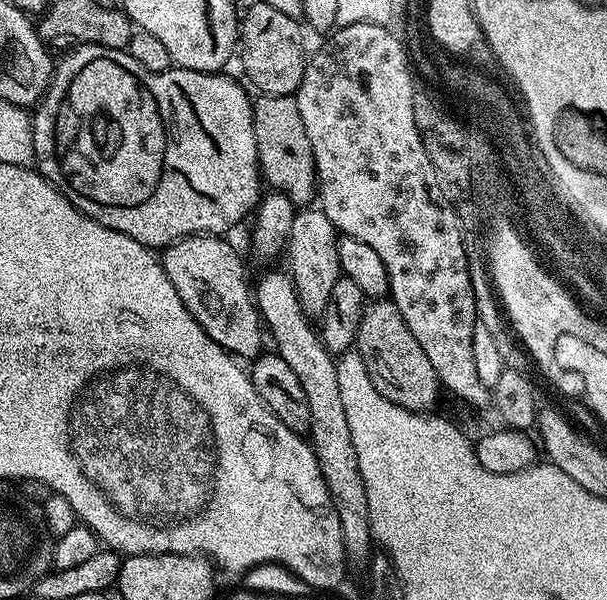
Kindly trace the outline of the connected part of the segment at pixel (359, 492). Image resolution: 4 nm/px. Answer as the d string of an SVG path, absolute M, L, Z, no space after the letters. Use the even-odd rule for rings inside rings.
M283 269L272 270L260 278L260 283L255 283L254 297L256 306L260 309L260 317L276 340L275 353L290 368L294 368L294 376L306 391L306 400L310 400L310 445L314 456L318 460L318 468L322 472L322 480L326 480L326 488L332 497L334 512L338 512L338 524L342 524L344 537L344 557L360 568L367 567L374 553L374 539L370 528L370 500L366 500L366 484L362 484L362 468L358 468L358 452L354 452L354 440L350 440L350 424L346 424L346 408L342 405L342 396L338 389L338 368L336 358L324 347L320 338L320 331L314 325L313 319L302 312L302 304L298 300L298 292L294 288L291 277Z

